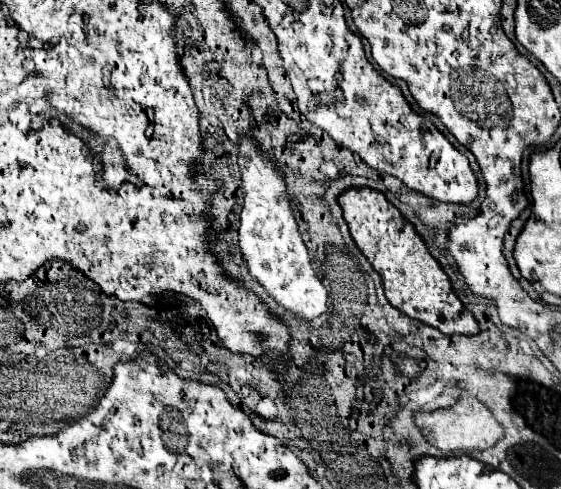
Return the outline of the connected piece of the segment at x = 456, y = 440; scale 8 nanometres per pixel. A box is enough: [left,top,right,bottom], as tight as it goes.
[413,391,503,453]

